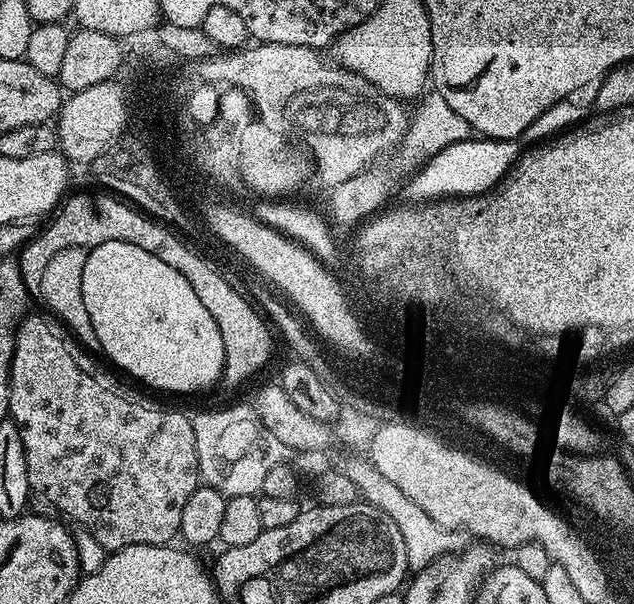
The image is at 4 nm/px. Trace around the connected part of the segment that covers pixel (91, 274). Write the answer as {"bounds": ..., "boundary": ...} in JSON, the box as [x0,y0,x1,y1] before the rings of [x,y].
{"bounds":[82,242,225,392],"boundary":[[[103,242],[90,247],[87,253],[82,276],[83,305],[87,306],[102,353],[109,355],[127,375],[165,392],[201,392],[222,379],[225,369],[221,367],[221,340],[215,338],[215,318],[199,302],[187,278],[129,242]]]}

